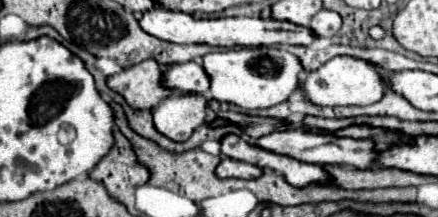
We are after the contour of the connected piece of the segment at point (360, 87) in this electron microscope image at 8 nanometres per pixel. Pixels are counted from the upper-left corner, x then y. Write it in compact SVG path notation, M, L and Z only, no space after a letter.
M334 57L328 63L324 63L318 71L306 73L300 83L300 91L304 91L308 101L318 107L370 105L382 99L384 89L386 89L384 77L376 71L376 67L362 59L354 59L354 57Z

